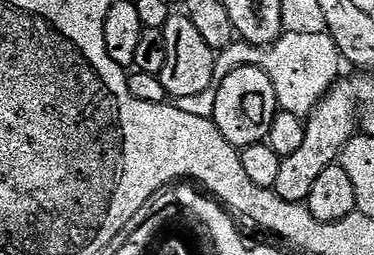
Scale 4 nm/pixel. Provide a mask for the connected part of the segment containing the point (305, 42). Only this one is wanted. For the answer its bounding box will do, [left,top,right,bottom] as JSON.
[255,32,340,117]

